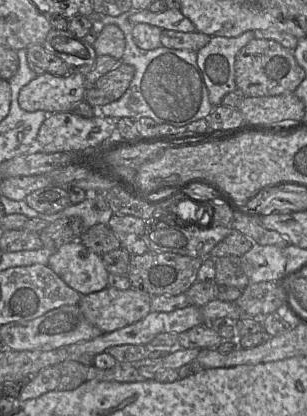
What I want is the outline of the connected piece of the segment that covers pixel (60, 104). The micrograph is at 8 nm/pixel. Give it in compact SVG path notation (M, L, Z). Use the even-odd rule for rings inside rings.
M81 73L37 75L20 90L18 104L27 112L69 112L74 104L83 100L89 84L89 78Z

